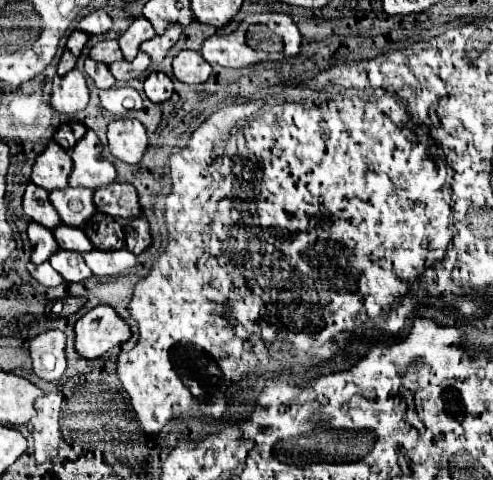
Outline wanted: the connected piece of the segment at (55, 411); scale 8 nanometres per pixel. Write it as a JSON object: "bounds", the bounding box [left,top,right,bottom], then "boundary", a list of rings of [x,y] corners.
{"bounds":[26,394,62,464],"boundary":[[[44,394],[36,400],[36,416],[30,418],[26,424],[32,438],[34,438],[34,456],[36,462],[42,464],[58,452],[62,444],[60,428],[60,396],[58,394]]]}

